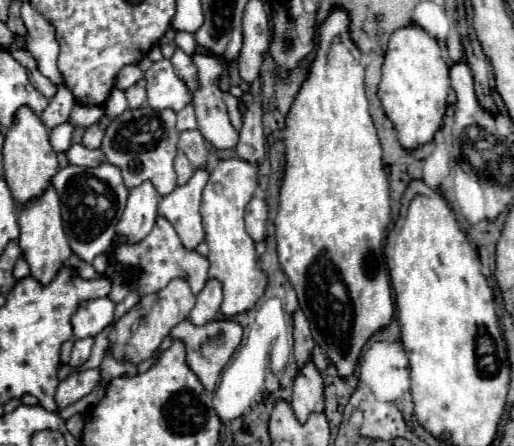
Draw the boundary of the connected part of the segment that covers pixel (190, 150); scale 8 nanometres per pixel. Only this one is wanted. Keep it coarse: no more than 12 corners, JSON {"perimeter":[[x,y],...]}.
{"perimeter":[[183,131],[179,149],[205,169],[211,149],[199,131]]}

